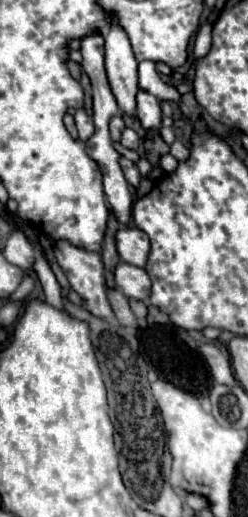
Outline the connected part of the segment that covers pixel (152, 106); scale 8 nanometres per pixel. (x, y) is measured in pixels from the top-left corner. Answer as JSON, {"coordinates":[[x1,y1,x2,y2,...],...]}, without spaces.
{"coordinates":[[139,90,139,94,137,94,137,118,145,130,159,128,159,124,161,124,159,100,143,90]]}

